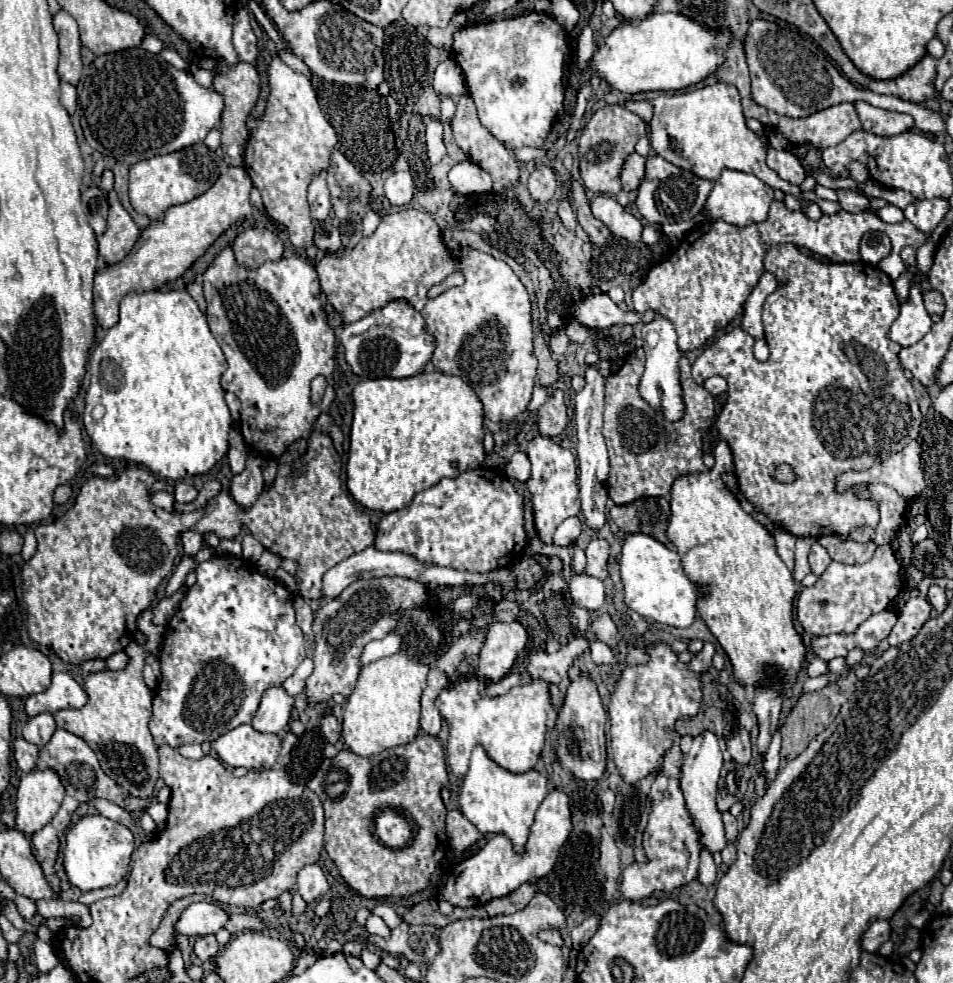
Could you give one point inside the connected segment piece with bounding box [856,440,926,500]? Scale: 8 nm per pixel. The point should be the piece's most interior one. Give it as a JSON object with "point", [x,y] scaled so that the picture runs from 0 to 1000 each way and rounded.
{"point":[948,480]}

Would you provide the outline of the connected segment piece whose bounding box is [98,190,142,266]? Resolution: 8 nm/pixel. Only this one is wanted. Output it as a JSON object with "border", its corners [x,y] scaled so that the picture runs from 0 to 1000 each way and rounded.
{"border":[[[120,193],[113,195],[113,203],[115,203],[113,232],[107,240],[103,240],[103,252],[105,252],[105,260],[115,271],[130,264],[130,260],[141,252],[149,234],[141,228],[136,218],[128,212]]]}

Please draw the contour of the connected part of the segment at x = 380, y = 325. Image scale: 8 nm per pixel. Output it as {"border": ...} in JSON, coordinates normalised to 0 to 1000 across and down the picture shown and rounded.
{"border":[[[413,305],[403,313],[363,330],[357,348],[369,378],[378,385],[430,385],[445,378],[458,354],[455,342],[447,336],[447,328],[439,315],[426,305]]]}

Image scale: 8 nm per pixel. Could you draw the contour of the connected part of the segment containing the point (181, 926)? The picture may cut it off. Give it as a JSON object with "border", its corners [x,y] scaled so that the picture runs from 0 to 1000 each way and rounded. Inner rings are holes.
{"border":[[[208,918],[191,928],[185,948],[195,952],[216,952],[227,950],[241,936],[241,930],[222,918]]]}

